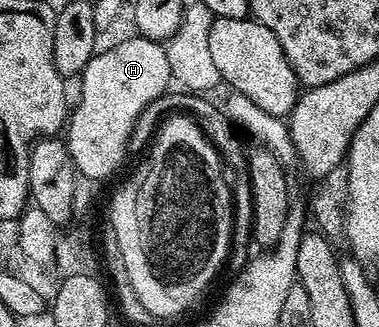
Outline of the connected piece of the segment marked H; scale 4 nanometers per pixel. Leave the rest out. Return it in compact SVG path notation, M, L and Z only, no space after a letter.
M131 38L94 54L82 71L81 97L70 114L65 140L76 172L99 181L111 176L127 157L131 129L138 115L155 98L168 91L172 78L165 47L154 39Z

